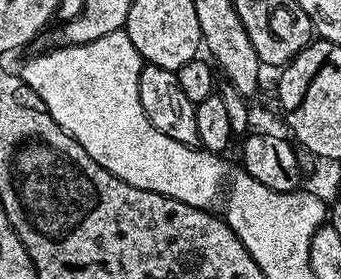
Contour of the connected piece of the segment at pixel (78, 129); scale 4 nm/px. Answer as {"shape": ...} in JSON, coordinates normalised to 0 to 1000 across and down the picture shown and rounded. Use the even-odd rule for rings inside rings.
{"shape":[[[370,115],[305,125],[305,140],[255,161],[167,172],[94,208],[59,247],[73,315],[88,315],[114,348],[109,358],[147,423],[217,491],[293,599],[364,656],[422,685],[457,685],[578,749],[604,749],[622,681],[598,663],[598,634],[633,613],[642,552],[516,513],[516,498],[493,498],[493,484],[457,470],[457,455],[434,441],[422,384],[411,384],[405,308],[422,222]]]}

